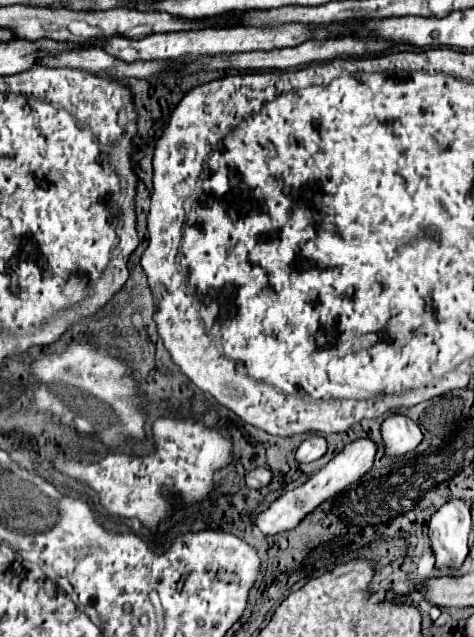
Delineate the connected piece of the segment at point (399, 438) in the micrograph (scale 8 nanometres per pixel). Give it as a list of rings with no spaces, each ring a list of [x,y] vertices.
[[[391,413],[383,419],[381,435],[387,455],[411,453],[423,439],[419,425],[401,413]]]

